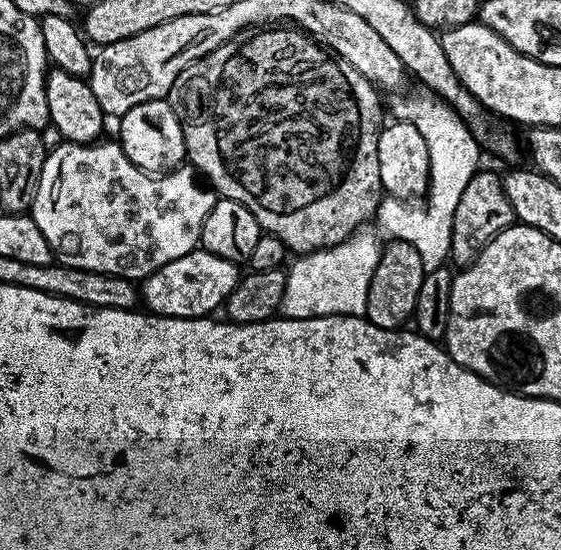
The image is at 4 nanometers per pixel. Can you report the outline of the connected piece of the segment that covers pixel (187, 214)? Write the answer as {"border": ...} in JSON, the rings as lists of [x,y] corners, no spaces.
{"border":[[[97,140],[91,145],[79,145],[73,141],[64,141],[57,149],[49,152],[47,159],[44,160],[42,175],[38,179],[38,191],[34,195],[34,203],[32,204],[30,215],[34,219],[38,231],[42,231],[42,235],[46,235],[46,243],[50,243],[52,256],[59,264],[78,267],[86,271],[118,275],[119,277],[128,278],[129,281],[139,283],[144,278],[149,277],[154,271],[158,271],[158,267],[166,267],[166,263],[174,263],[174,259],[182,259],[182,255],[186,255],[199,246],[202,223],[206,223],[206,215],[210,215],[210,211],[216,206],[218,197],[211,188],[201,184],[197,174],[191,168],[177,167],[171,171],[153,175],[146,172],[145,169],[139,169],[134,163],[130,163],[130,159],[124,154],[124,149],[120,146],[119,140],[104,140]]]}

